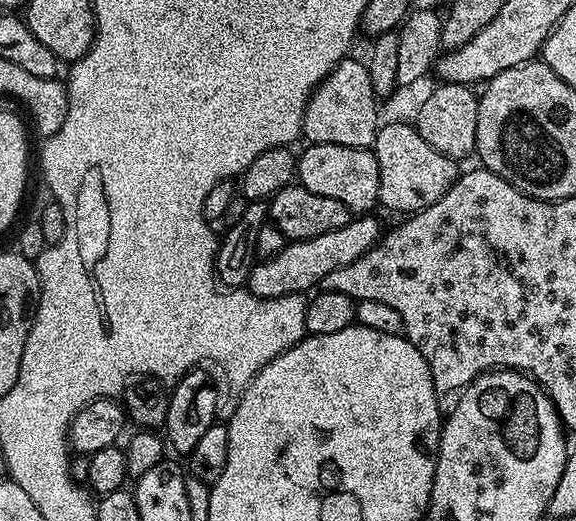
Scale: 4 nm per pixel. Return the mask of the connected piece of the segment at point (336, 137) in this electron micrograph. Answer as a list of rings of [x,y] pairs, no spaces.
[[[348,56],[340,61],[307,102],[302,135],[314,145],[335,143],[363,149],[375,145],[376,132],[381,125],[377,112],[379,99],[375,95],[366,63],[353,58]]]

